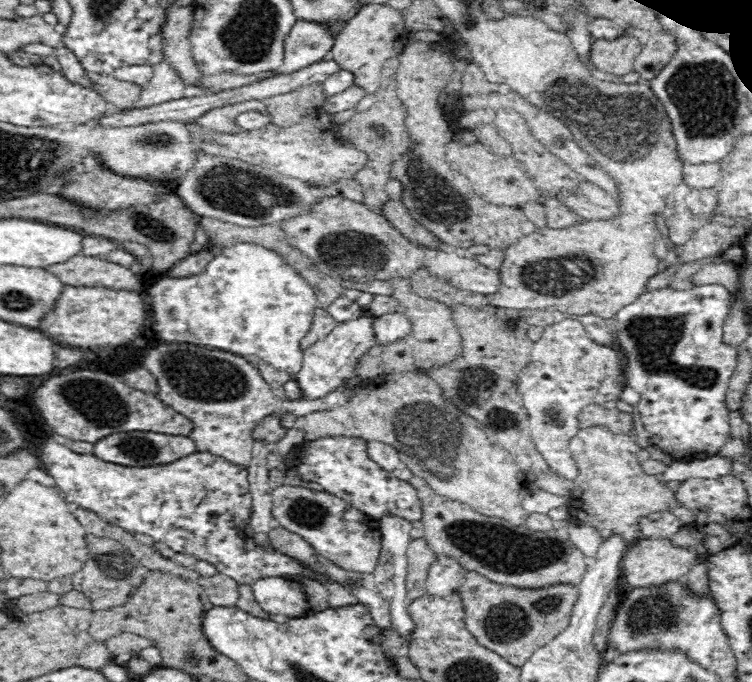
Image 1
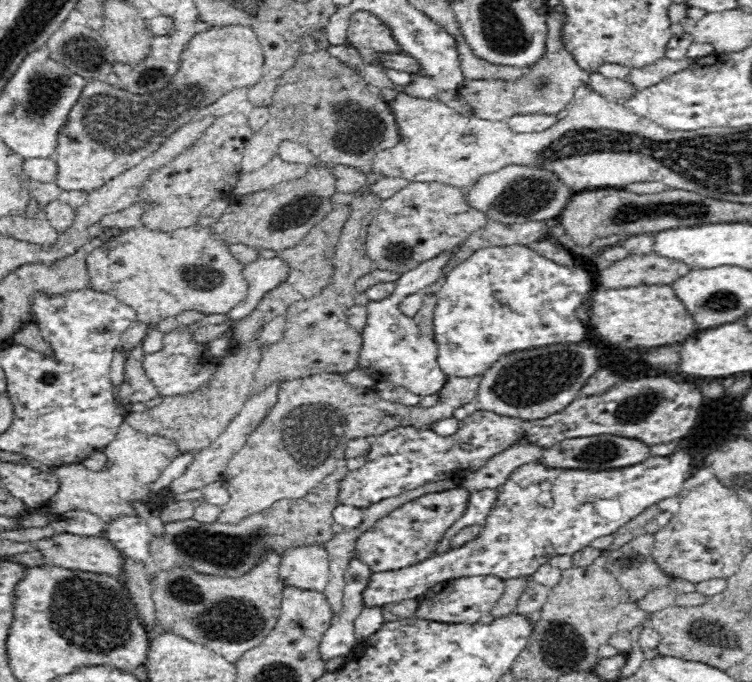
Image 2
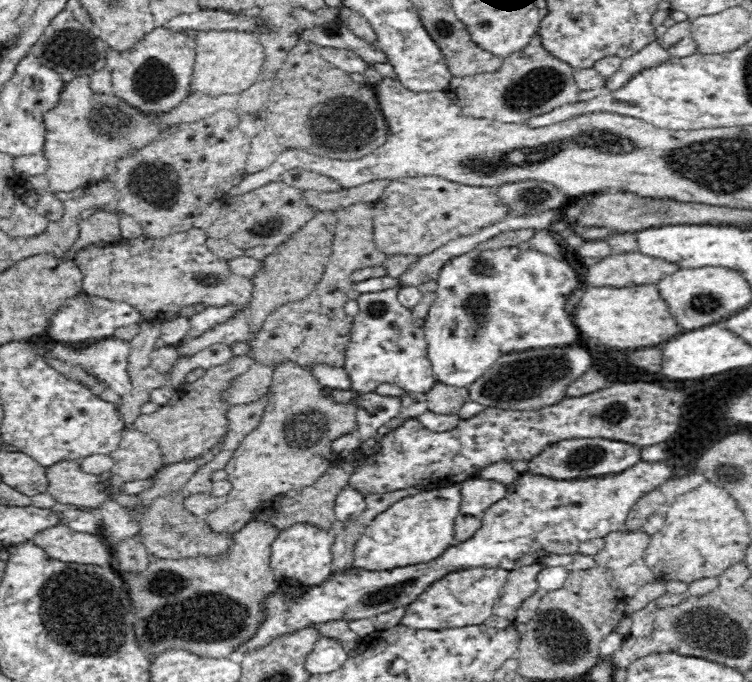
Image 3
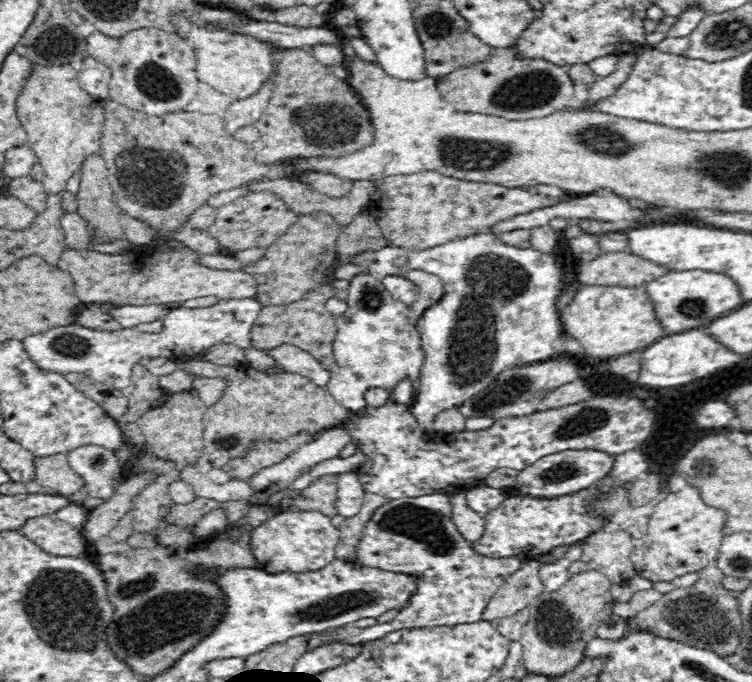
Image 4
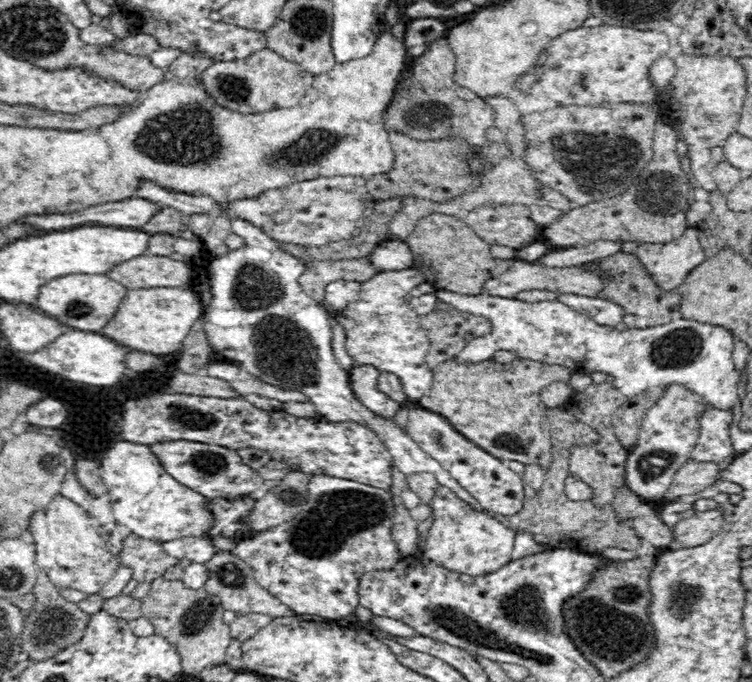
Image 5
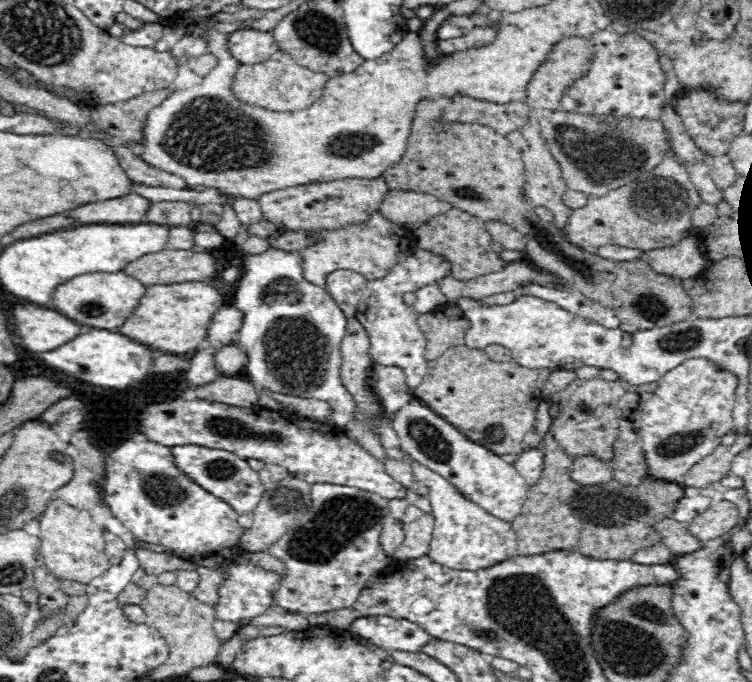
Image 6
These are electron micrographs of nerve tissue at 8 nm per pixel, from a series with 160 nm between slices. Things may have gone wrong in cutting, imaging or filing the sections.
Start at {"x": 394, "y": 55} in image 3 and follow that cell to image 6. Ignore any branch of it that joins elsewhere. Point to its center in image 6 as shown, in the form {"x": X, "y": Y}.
{"x": 373, "y": 16}

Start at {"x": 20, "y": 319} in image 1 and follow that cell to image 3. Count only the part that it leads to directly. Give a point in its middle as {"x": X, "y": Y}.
{"x": 698, "y": 297}

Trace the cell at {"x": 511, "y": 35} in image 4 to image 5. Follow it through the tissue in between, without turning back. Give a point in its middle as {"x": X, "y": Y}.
{"x": 258, "y": 13}

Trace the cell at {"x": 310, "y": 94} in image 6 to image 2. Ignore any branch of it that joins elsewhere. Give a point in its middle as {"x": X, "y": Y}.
{"x": 545, "y": 89}

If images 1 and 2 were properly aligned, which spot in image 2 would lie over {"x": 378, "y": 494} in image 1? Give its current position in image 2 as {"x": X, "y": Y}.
{"x": 373, "y": 494}

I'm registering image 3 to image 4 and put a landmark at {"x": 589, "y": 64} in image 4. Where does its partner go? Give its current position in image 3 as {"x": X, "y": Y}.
{"x": 584, "y": 63}

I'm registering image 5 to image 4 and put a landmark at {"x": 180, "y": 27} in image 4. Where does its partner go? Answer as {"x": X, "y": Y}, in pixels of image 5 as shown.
{"x": 557, "y": 22}

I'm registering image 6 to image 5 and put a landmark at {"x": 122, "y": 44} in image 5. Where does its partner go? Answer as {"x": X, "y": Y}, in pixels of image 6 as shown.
{"x": 128, "y": 46}

